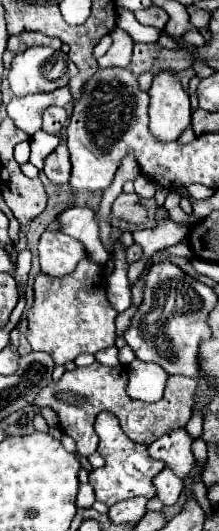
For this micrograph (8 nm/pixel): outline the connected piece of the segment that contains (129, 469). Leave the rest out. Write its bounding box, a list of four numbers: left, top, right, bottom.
[89,413,165,507]

